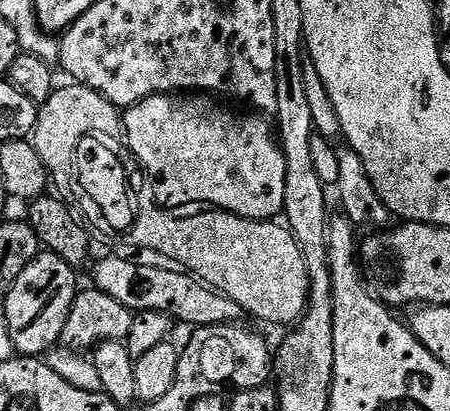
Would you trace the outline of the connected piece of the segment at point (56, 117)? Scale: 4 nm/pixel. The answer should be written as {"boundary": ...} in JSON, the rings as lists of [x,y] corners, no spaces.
{"boundary":[[[68,84],[54,89],[53,95],[40,106],[37,112],[37,127],[33,129],[31,141],[39,152],[39,160],[49,169],[52,185],[57,185],[56,193],[65,196],[73,186],[71,163],[73,154],[83,140],[85,130],[123,130],[123,114],[120,109],[86,86]]]}

